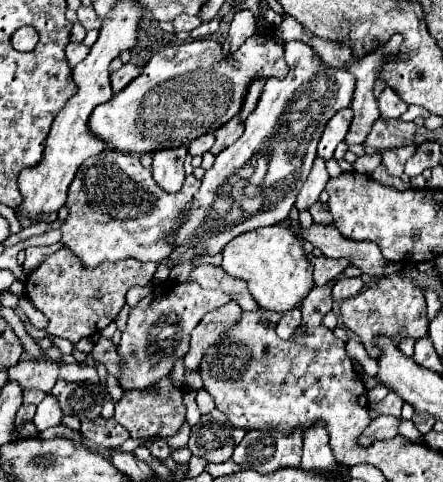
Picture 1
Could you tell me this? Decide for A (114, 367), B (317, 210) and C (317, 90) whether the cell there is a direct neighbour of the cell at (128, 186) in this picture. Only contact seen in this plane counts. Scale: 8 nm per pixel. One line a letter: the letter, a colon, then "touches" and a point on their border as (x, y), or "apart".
A: apart
B: apart
C: touches (180, 219)

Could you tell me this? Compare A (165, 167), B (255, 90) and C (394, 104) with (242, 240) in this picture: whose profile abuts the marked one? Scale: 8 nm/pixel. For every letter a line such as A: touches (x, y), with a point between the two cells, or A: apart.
A: apart
B: apart
C: apart

